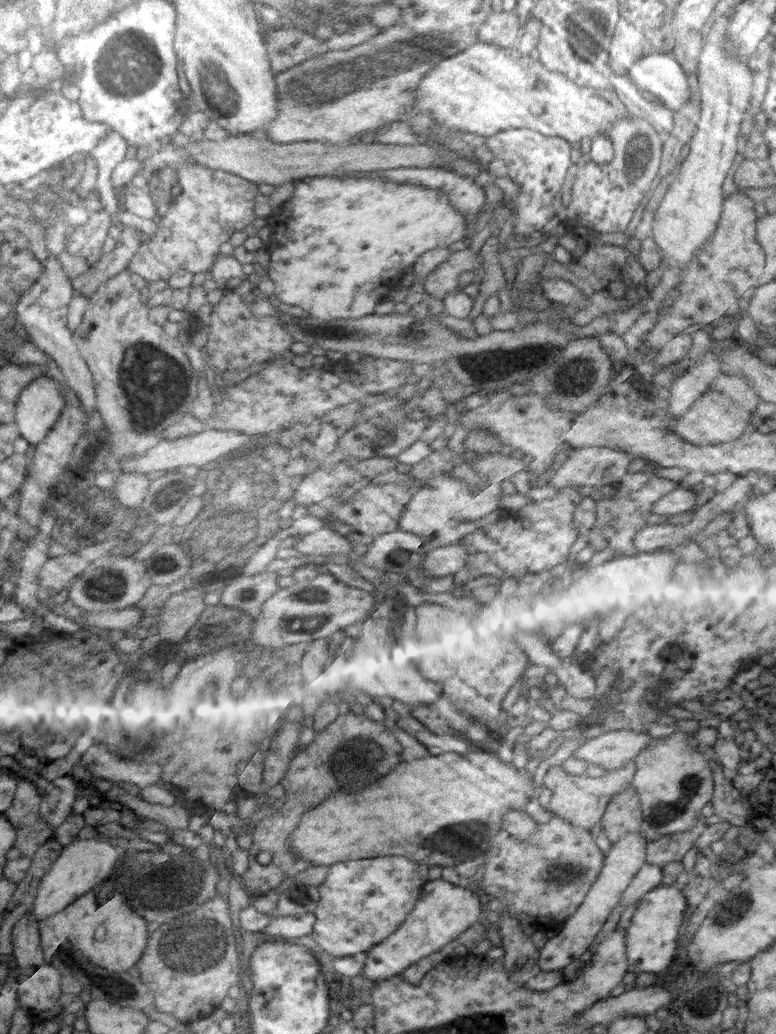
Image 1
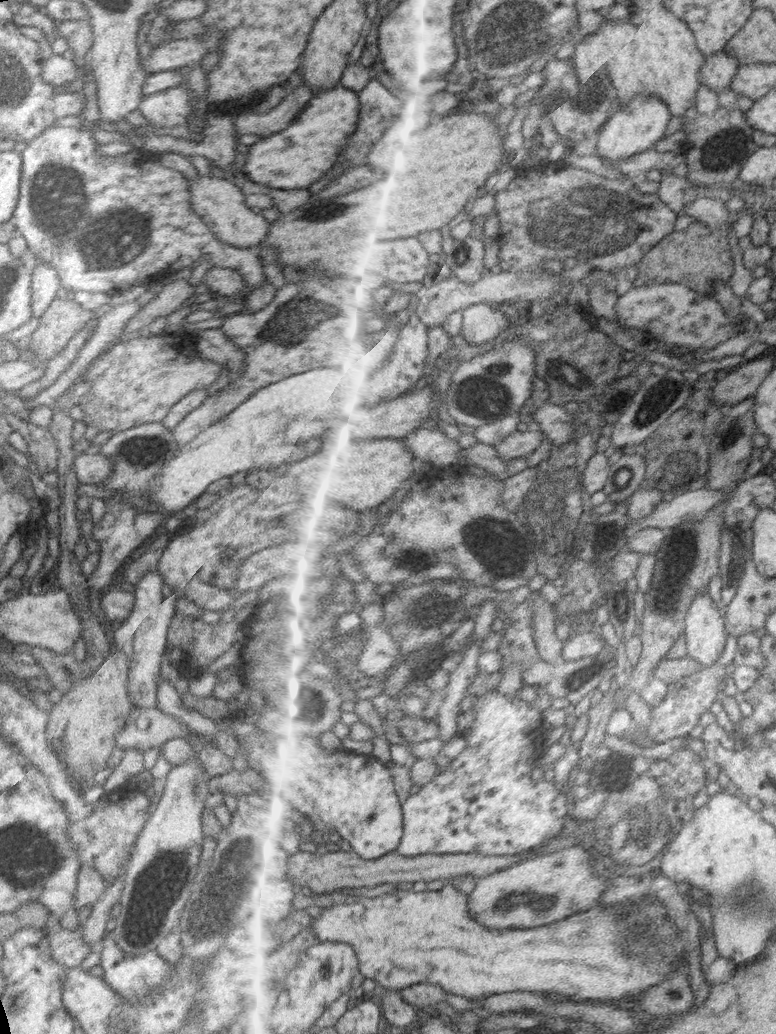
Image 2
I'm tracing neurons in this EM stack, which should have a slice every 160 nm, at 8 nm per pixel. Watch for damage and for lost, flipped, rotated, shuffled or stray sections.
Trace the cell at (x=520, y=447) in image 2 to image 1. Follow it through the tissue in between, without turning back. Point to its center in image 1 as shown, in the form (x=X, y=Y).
(x=325, y=542)

